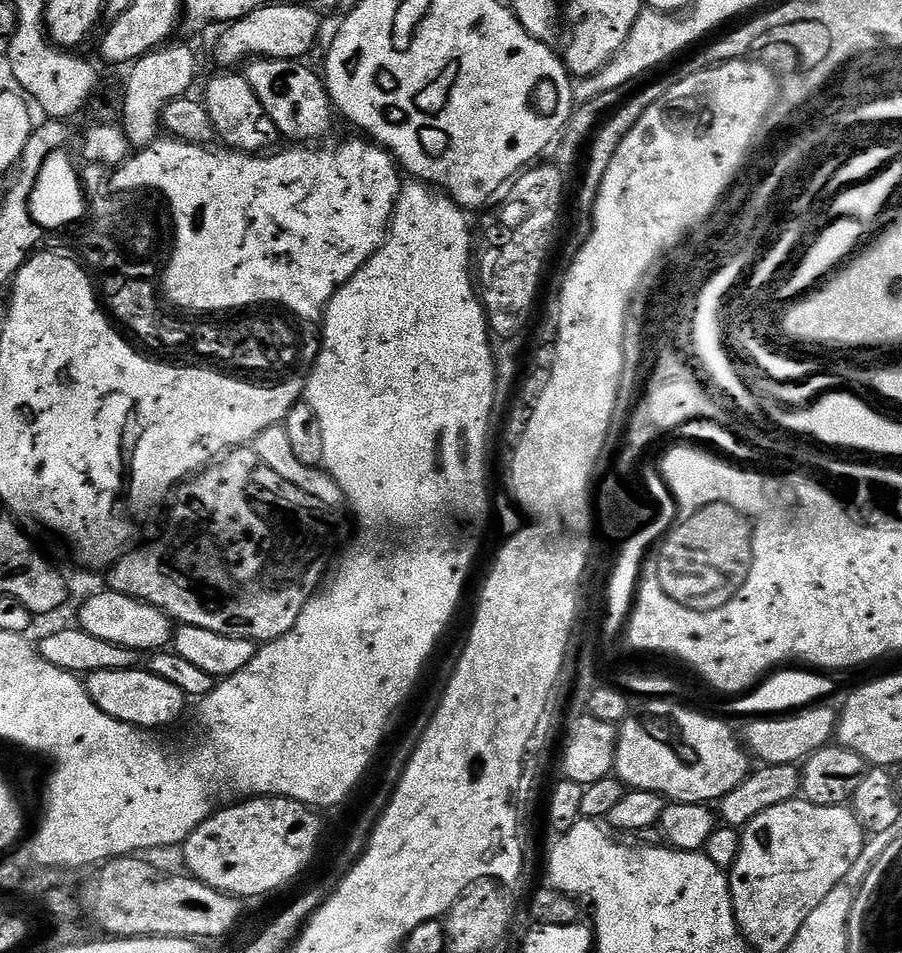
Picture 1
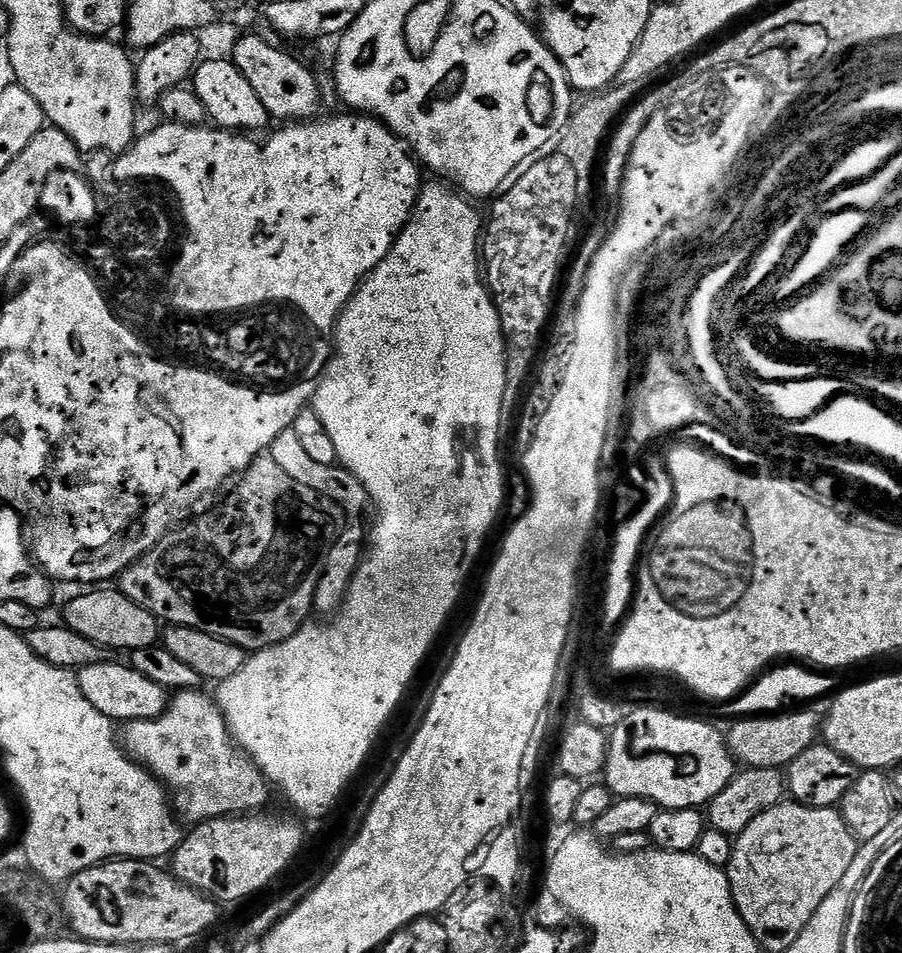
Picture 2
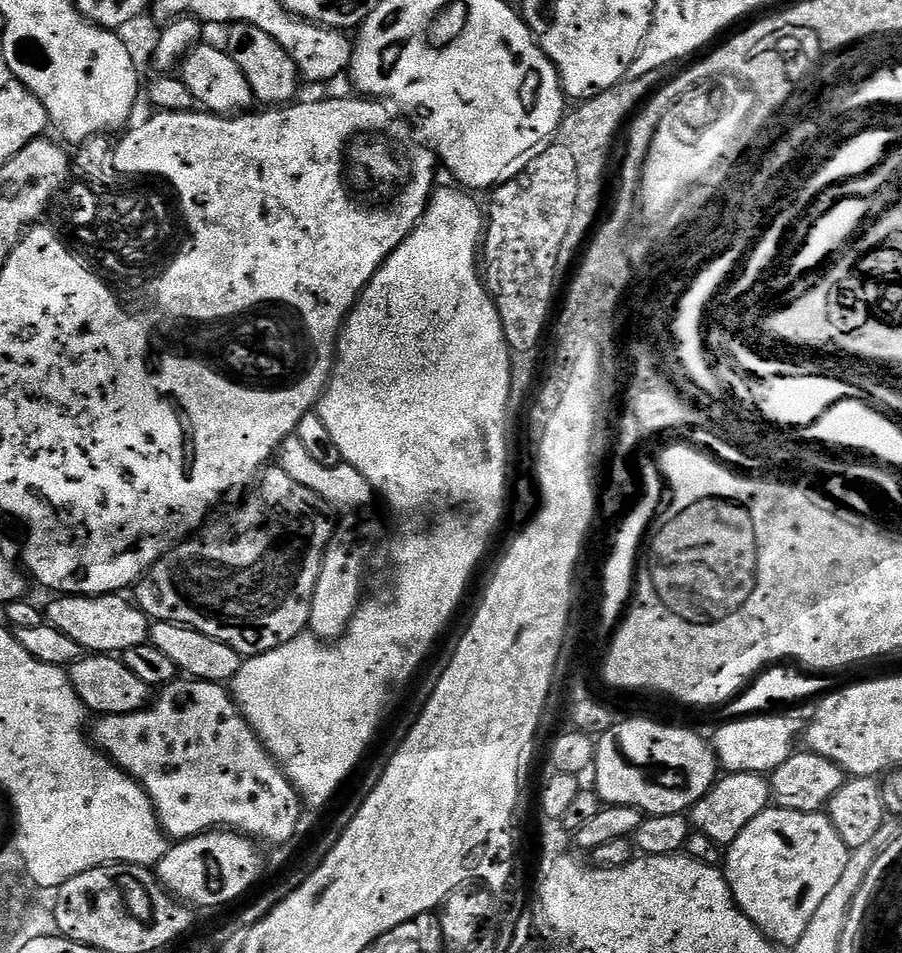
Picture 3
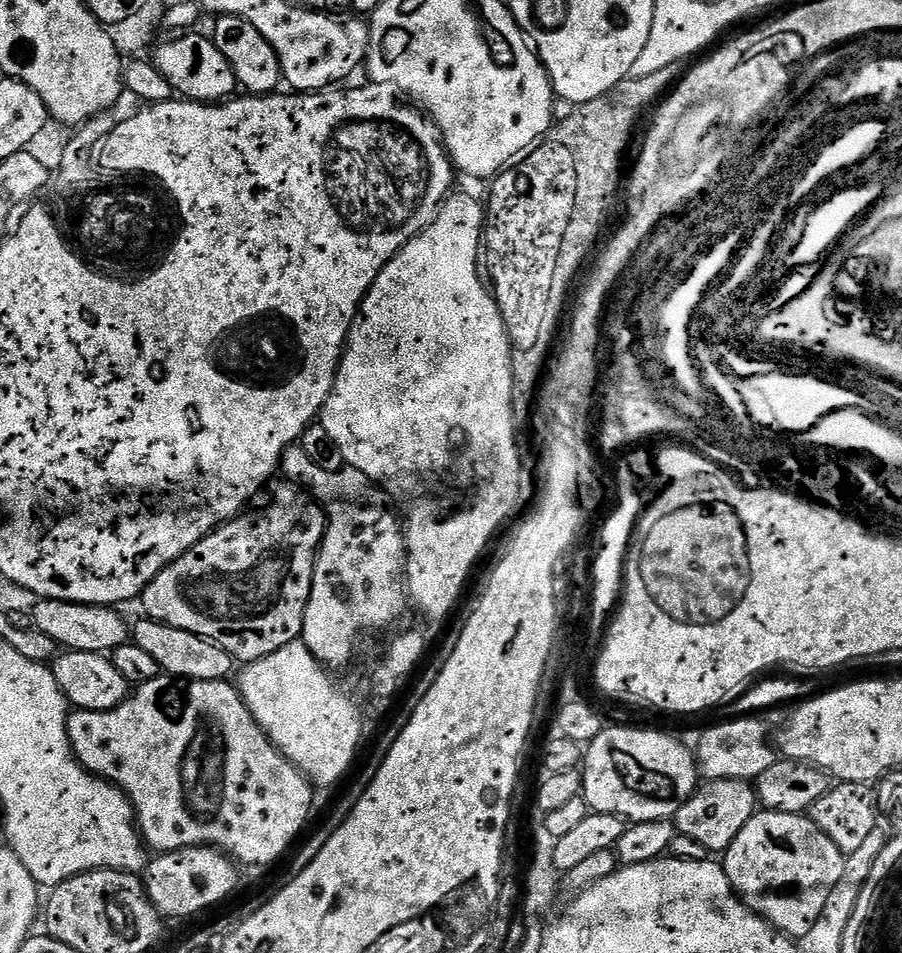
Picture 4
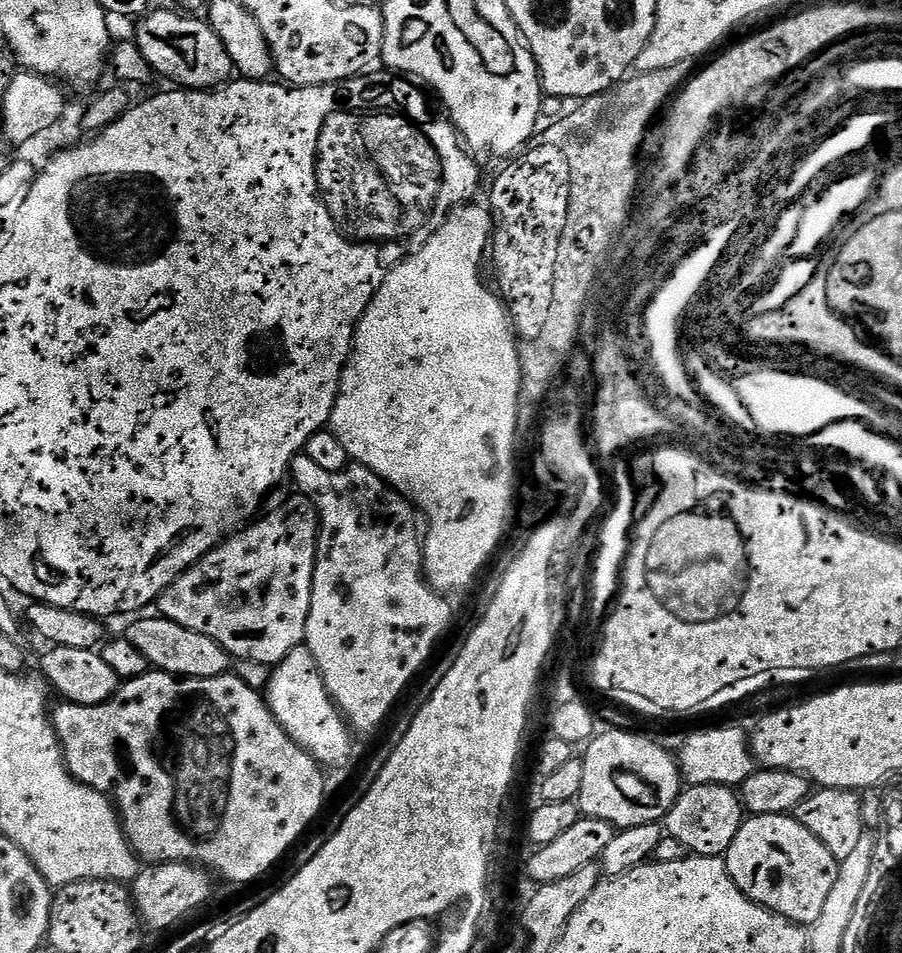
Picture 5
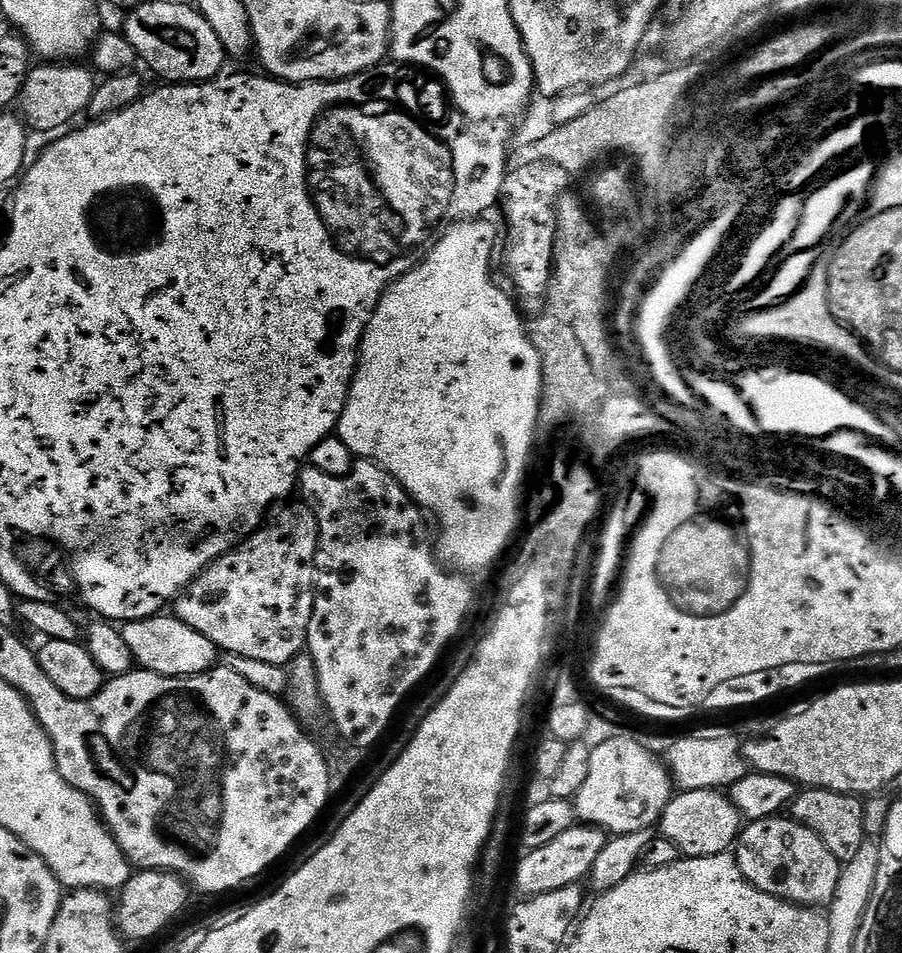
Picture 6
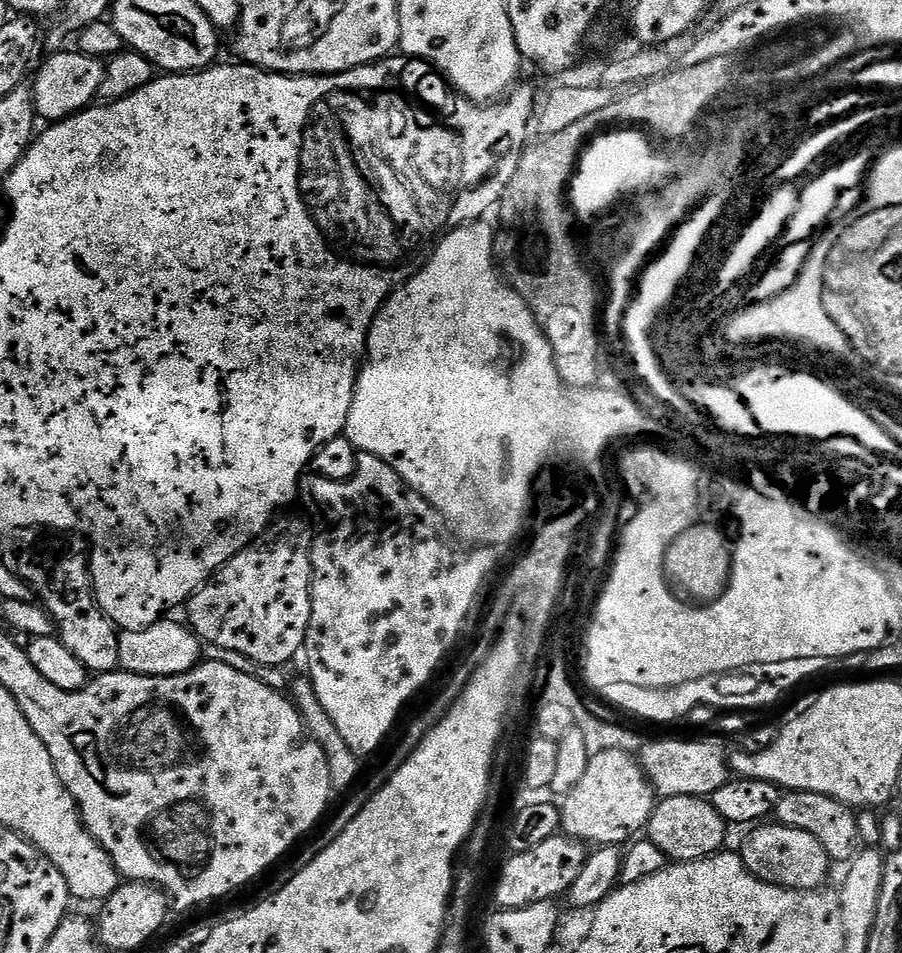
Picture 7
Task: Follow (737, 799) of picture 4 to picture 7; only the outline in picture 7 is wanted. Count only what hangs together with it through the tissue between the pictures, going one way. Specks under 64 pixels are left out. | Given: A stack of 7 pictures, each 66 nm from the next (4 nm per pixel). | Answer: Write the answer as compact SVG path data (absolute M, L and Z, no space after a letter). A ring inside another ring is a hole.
M666 796L657 803L656 809L652 812L648 820L646 836L654 842L654 846L658 846L658 850L662 850L662 854L668 856L669 861L683 862L715 856L725 847L724 839L727 838L728 832L730 832L729 825L725 824L722 814L718 814L711 799L702 796Z

